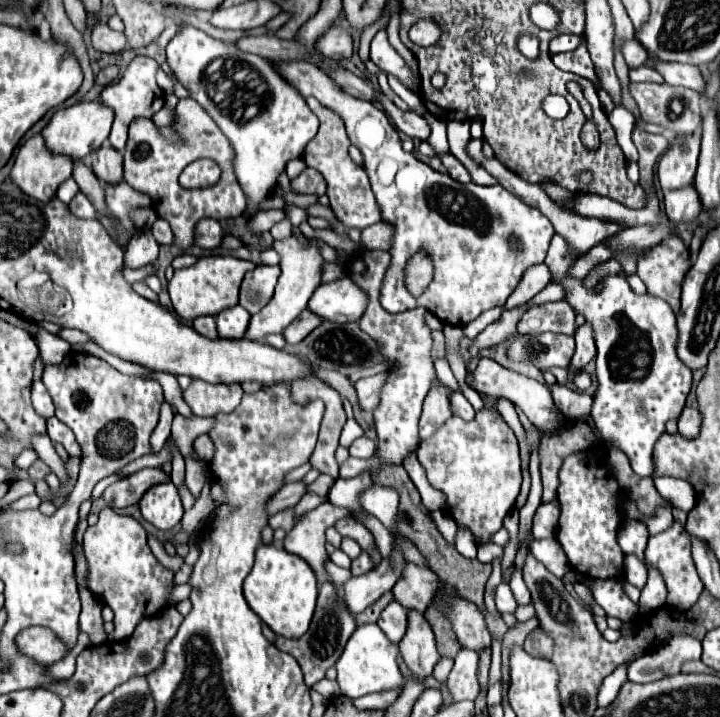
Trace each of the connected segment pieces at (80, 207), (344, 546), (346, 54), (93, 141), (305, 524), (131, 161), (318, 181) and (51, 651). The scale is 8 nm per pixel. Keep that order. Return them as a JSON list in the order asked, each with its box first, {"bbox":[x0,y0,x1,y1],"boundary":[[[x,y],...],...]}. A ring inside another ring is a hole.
[{"bbox":[69,192,95,218],"boundary":[[[79,192],[79,194],[71,200],[69,208],[71,208],[71,212],[73,212],[75,216],[79,216],[79,218],[95,218],[93,206],[91,206],[91,202],[87,200],[87,196],[85,196],[83,192]]]},{"bbox":[340,538,361,560],"boundary":[[[343,538],[340,549],[343,550],[351,560],[353,560],[355,556],[359,556],[359,554],[361,554],[361,547],[351,538]]]},{"bbox":[319,24,353,60],"boundary":[[[339,24],[331,26],[331,32],[319,38],[319,50],[325,56],[331,56],[333,60],[351,58],[353,52],[353,38],[347,30],[343,30]]]},{"bbox":[41,102,113,160],"boundary":[[[77,102],[71,108],[57,110],[49,120],[49,124],[43,128],[41,136],[51,154],[69,156],[71,160],[81,160],[93,150],[101,148],[101,144],[109,136],[111,124],[113,124],[113,112],[103,102]]]},{"bbox":[283,502,349,584],"boundary":[[[323,502],[315,510],[309,510],[307,514],[303,514],[295,522],[293,530],[287,532],[287,536],[285,536],[285,542],[283,542],[285,550],[303,558],[317,574],[319,584],[329,580],[329,574],[323,568],[323,562],[329,556],[325,550],[325,530],[347,514],[349,512],[343,508]]]},{"bbox":[123,98,245,248],"boundary":[[[183,98],[177,102],[173,110],[173,124],[169,126],[179,140],[167,140],[153,120],[137,118],[129,126],[129,142],[123,152],[125,158],[125,180],[141,190],[147,192],[153,200],[153,208],[159,218],[171,224],[175,234],[177,248],[193,246],[193,230],[197,220],[201,218],[235,218],[241,216],[245,210],[245,194],[239,188],[233,176],[233,148],[217,124],[209,118],[209,114],[199,108],[193,98]],[[195,158],[211,158],[223,170],[221,180],[213,188],[199,188],[199,190],[185,190],[179,184],[181,168],[191,164]]]},{"bbox":[291,168,327,196],"boundary":[[[313,168],[303,170],[301,176],[291,182],[291,186],[293,186],[293,192],[299,192],[299,194],[317,194],[317,196],[323,196],[325,188],[327,188],[323,176],[317,170],[313,170]]]},{"bbox":[17,628,67,666],"boundary":[[[27,628],[17,636],[17,646],[23,654],[45,666],[51,666],[67,654],[65,644],[47,628]]]}]

